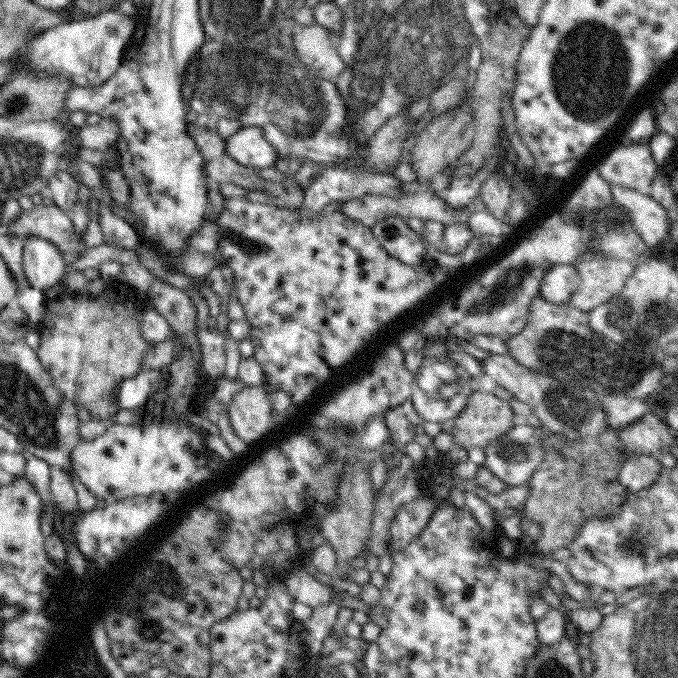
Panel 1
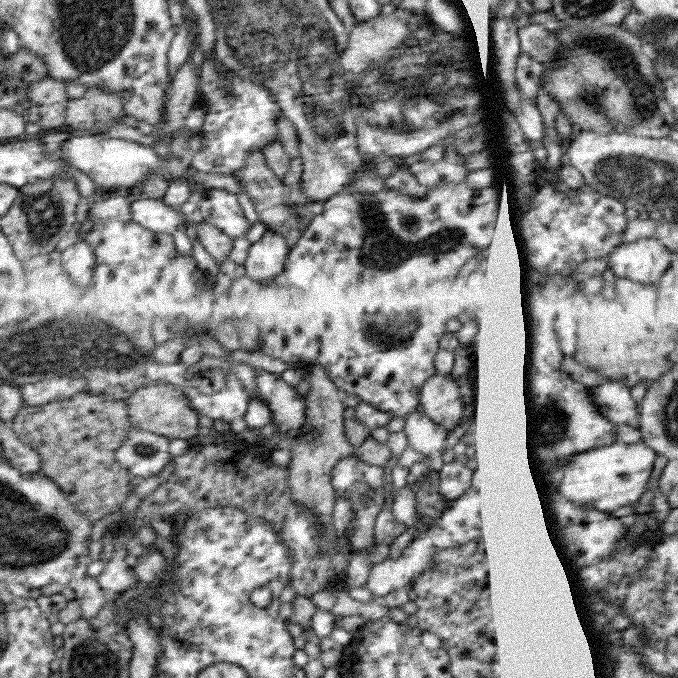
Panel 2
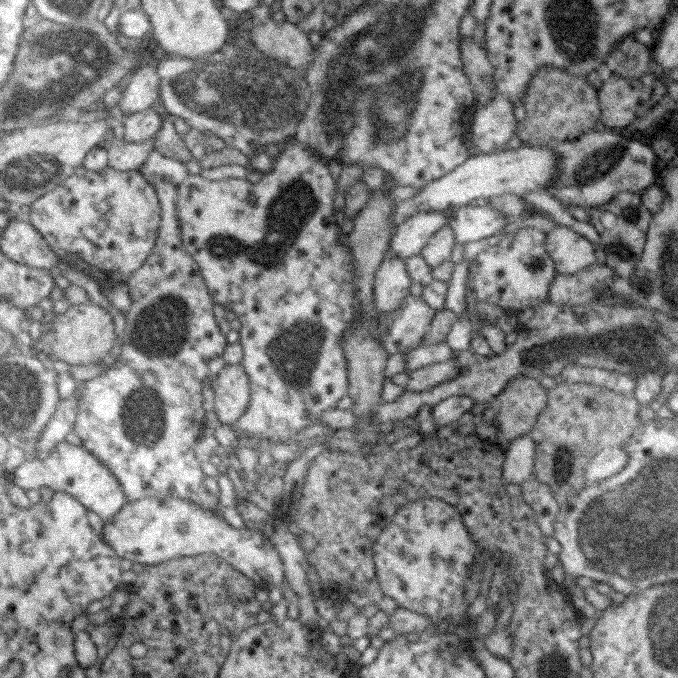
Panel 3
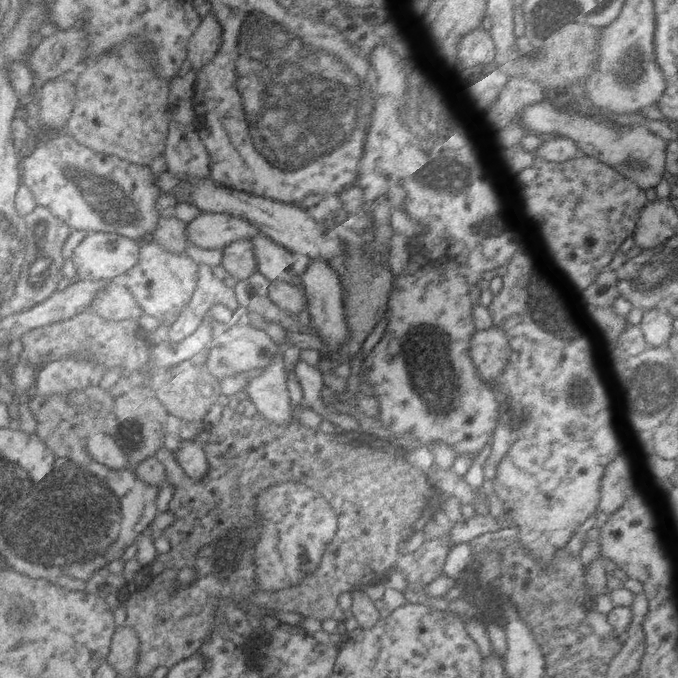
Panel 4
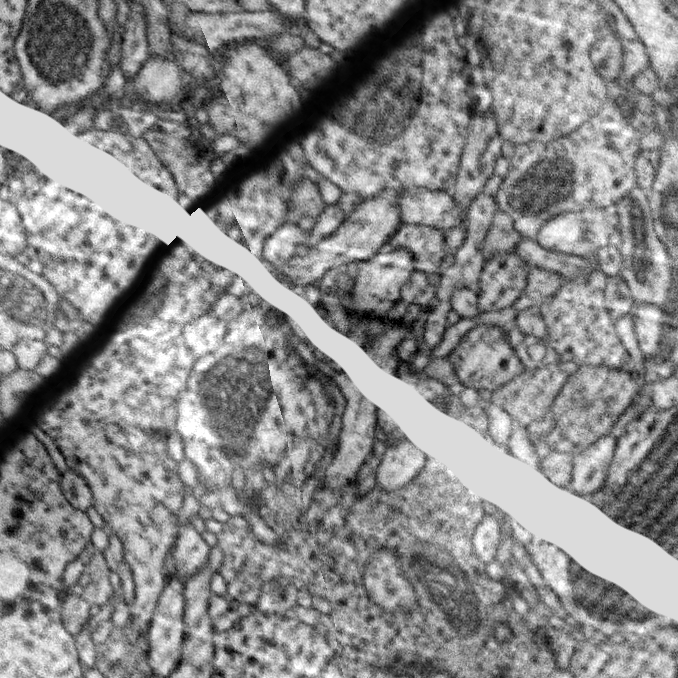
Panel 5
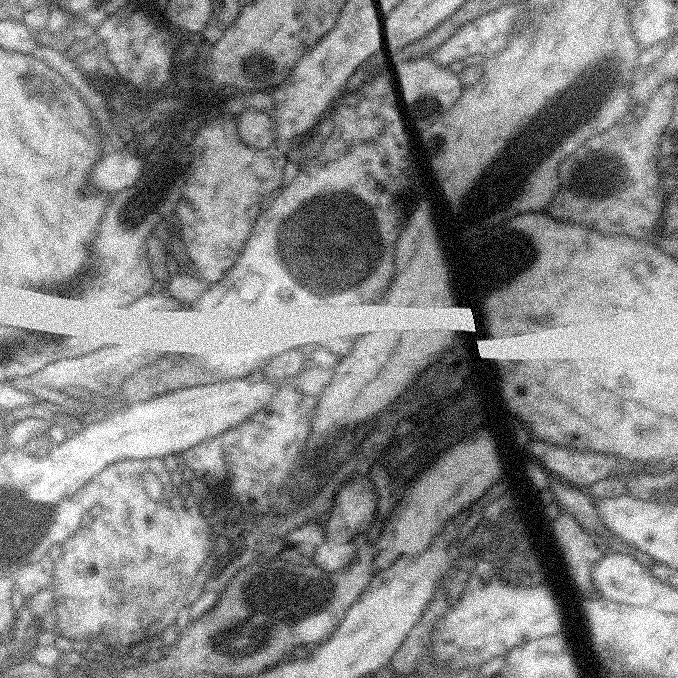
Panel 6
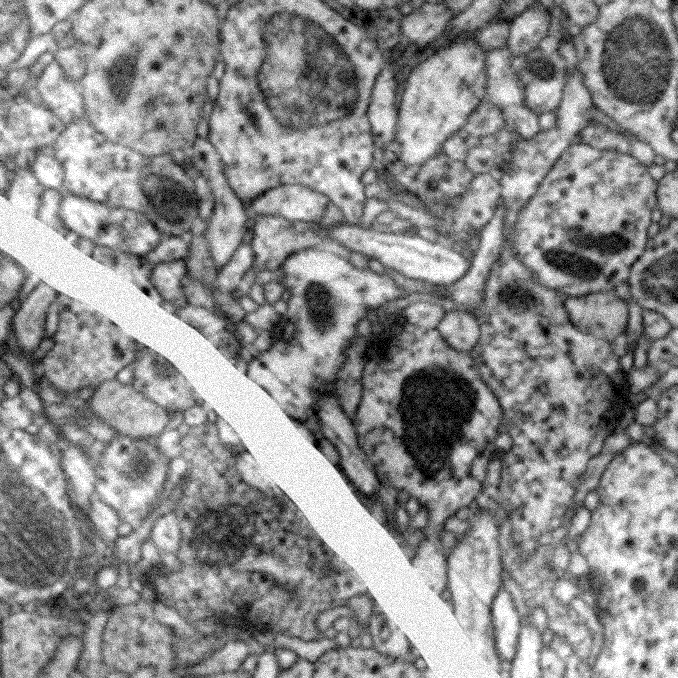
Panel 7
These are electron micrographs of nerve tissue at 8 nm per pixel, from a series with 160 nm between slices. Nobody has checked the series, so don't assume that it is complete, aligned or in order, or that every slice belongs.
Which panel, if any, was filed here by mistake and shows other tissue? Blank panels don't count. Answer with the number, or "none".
6

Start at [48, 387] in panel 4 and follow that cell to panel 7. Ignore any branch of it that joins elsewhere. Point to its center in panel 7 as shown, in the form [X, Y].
[96, 338]

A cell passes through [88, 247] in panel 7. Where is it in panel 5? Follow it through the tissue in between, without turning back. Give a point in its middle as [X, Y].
[646, 319]

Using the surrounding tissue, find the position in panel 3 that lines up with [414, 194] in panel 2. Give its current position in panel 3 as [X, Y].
[250, 199]

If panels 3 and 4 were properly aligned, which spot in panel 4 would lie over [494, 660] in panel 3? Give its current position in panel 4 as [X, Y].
[208, 643]

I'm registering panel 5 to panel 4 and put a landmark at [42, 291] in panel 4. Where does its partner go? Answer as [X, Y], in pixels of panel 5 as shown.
[634, 269]

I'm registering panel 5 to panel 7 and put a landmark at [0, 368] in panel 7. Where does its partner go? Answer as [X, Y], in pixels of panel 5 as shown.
[673, 344]

